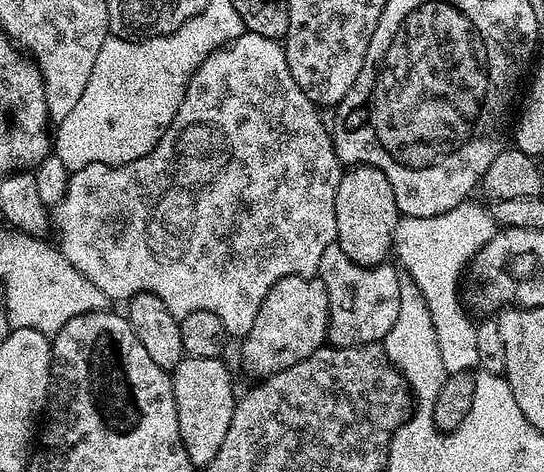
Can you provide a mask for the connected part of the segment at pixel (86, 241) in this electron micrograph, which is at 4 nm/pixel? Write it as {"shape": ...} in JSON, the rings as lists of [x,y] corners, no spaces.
{"shape":[[[247,31],[241,37],[237,37],[235,42],[221,47],[214,51],[209,57],[205,57],[205,61],[193,73],[193,77],[187,86],[185,93],[185,101],[181,101],[181,109],[177,109],[177,117],[173,117],[173,121],[169,125],[169,129],[165,129],[165,133],[161,137],[161,141],[157,141],[157,145],[145,157],[141,157],[137,161],[129,161],[120,167],[110,167],[109,165],[85,165],[85,169],[74,172],[71,180],[67,183],[67,196],[59,202],[59,206],[54,208],[53,223],[59,227],[59,239],[61,250],[74,267],[78,269],[85,277],[89,277],[89,281],[93,281],[93,285],[97,285],[97,289],[101,289],[101,293],[105,293],[108,300],[123,299],[130,300],[132,295],[140,295],[141,293],[153,293],[157,297],[161,297],[161,301],[165,301],[165,309],[169,309],[169,313],[173,313],[173,317],[177,320],[189,317],[189,313],[197,313],[198,311],[208,311],[209,313],[217,313],[217,317],[221,317],[221,321],[225,321],[225,329],[228,336],[242,337],[249,333],[249,329],[253,329],[253,320],[257,318],[257,309],[261,309],[261,301],[265,301],[265,293],[269,293],[269,289],[277,281],[281,281],[281,277],[289,277],[290,275],[306,275],[314,276],[318,272],[321,265],[321,253],[325,253],[325,249],[329,249],[329,245],[335,242],[337,237],[337,213],[335,212],[335,202],[337,201],[337,185],[341,174],[341,164],[335,145],[331,141],[331,132],[328,124],[323,124],[320,108],[315,106],[313,101],[309,101],[309,97],[305,97],[305,93],[301,93],[301,89],[297,85],[297,81],[293,81],[293,73],[289,73],[289,65],[287,58],[283,52],[283,43],[278,39],[270,39],[269,37],[261,37],[257,33]]]}

